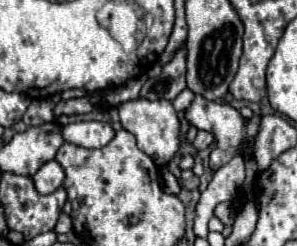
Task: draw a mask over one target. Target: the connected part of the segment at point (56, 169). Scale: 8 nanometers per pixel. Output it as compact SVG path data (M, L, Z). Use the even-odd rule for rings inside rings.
M49 160L49 164L43 164L33 176L33 182L39 194L51 194L63 184L63 180L65 180L65 172L61 164L57 164L57 160Z

